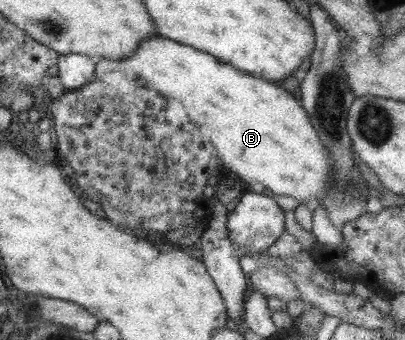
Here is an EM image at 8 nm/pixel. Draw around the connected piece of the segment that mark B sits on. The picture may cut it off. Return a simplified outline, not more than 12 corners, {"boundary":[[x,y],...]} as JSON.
{"boundary":[[160,35],[135,72],[244,183],[326,197],[329,151],[285,89]]}

